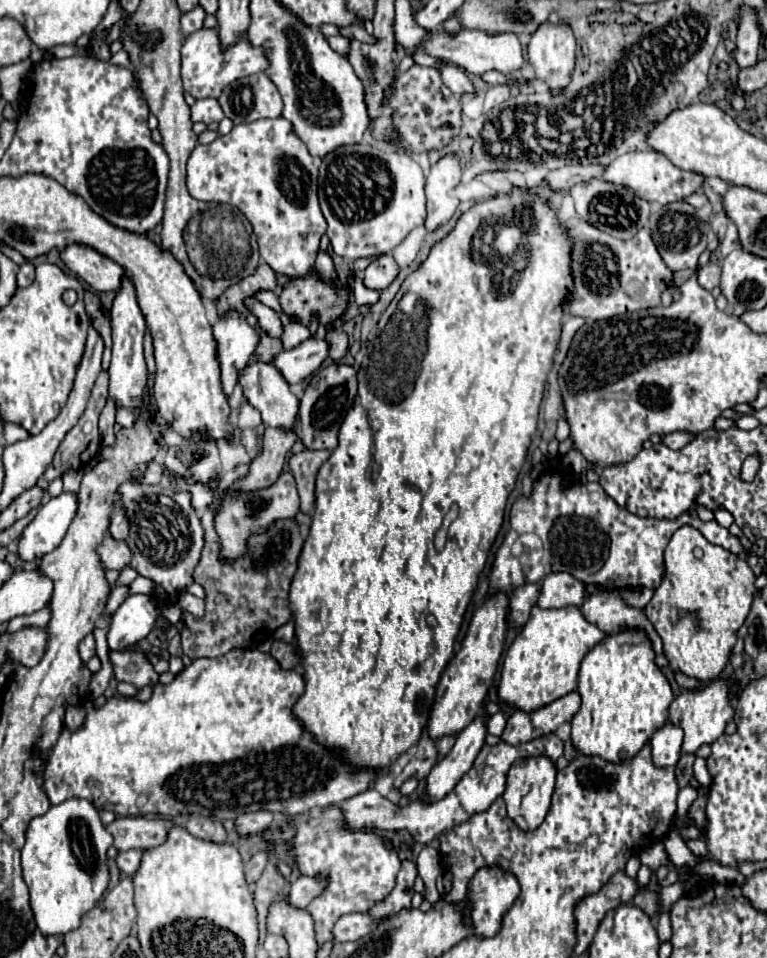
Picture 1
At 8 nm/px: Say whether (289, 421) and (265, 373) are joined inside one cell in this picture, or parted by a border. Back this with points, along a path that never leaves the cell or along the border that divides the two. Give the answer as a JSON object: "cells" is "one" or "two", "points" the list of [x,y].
{"cells":"one","points":[[280,399]]}

